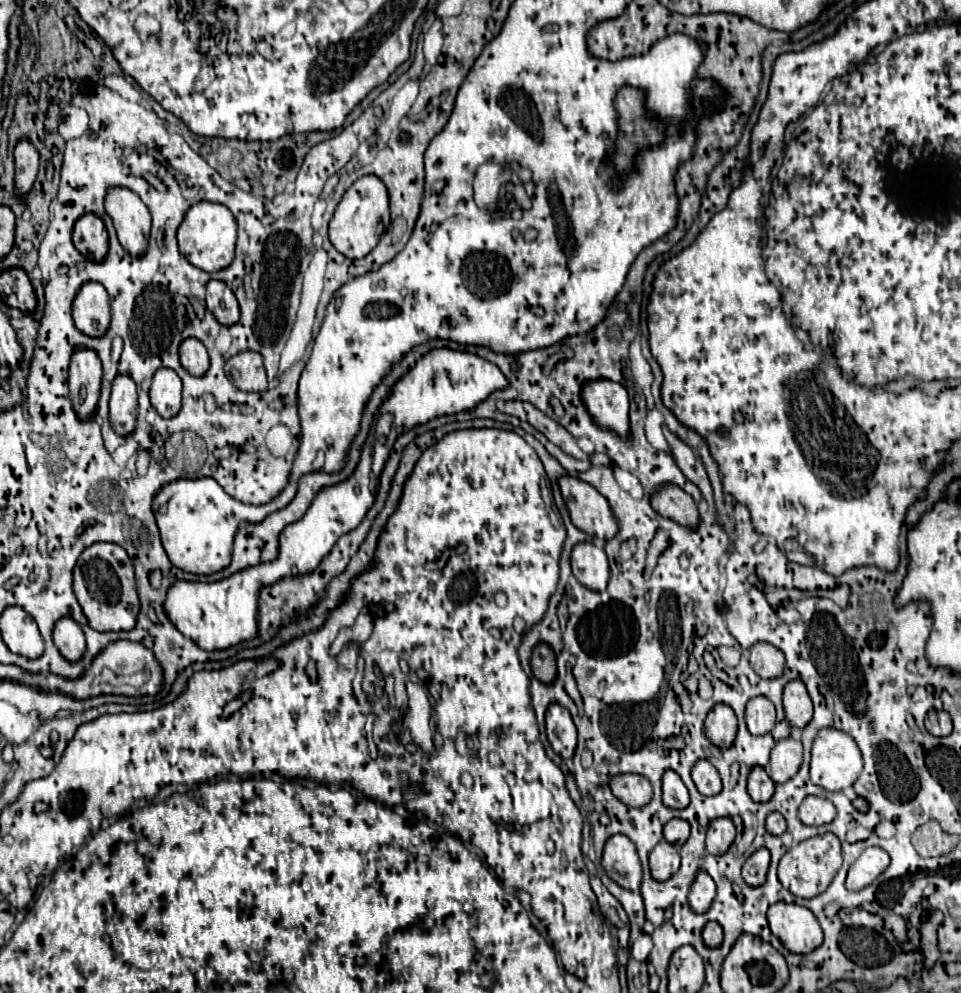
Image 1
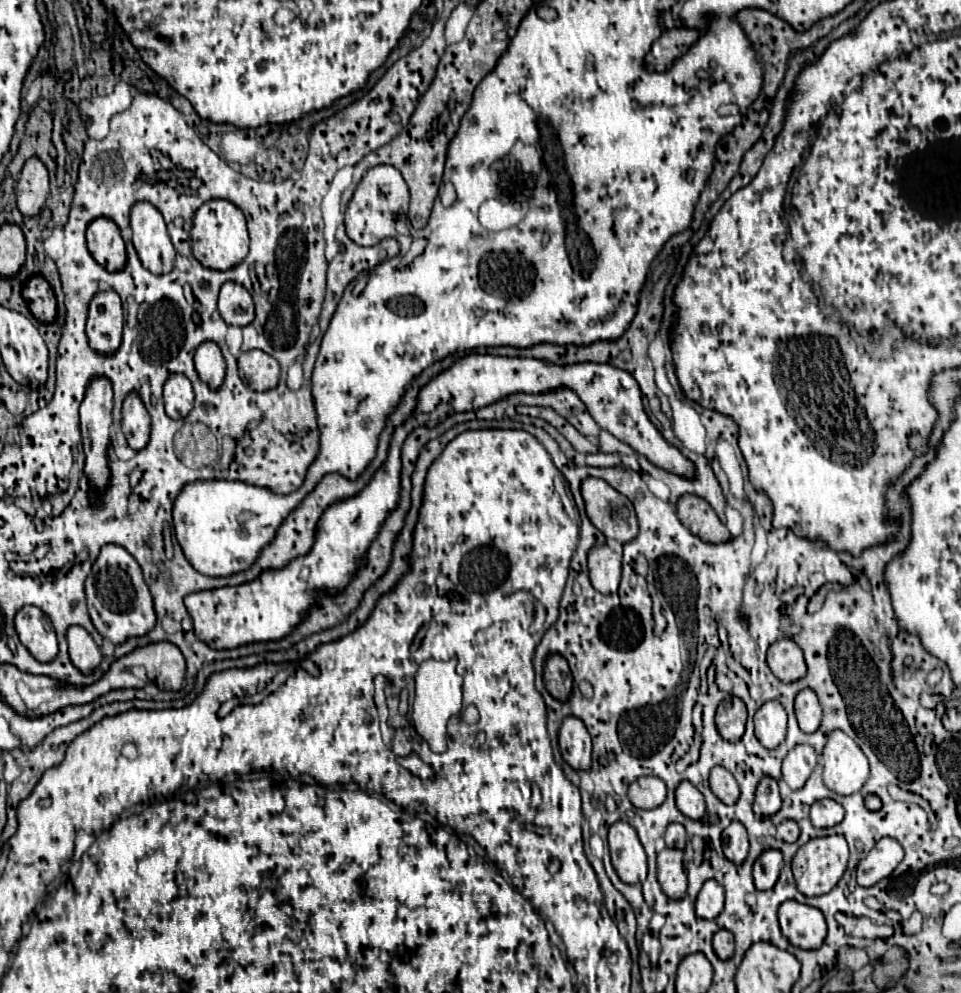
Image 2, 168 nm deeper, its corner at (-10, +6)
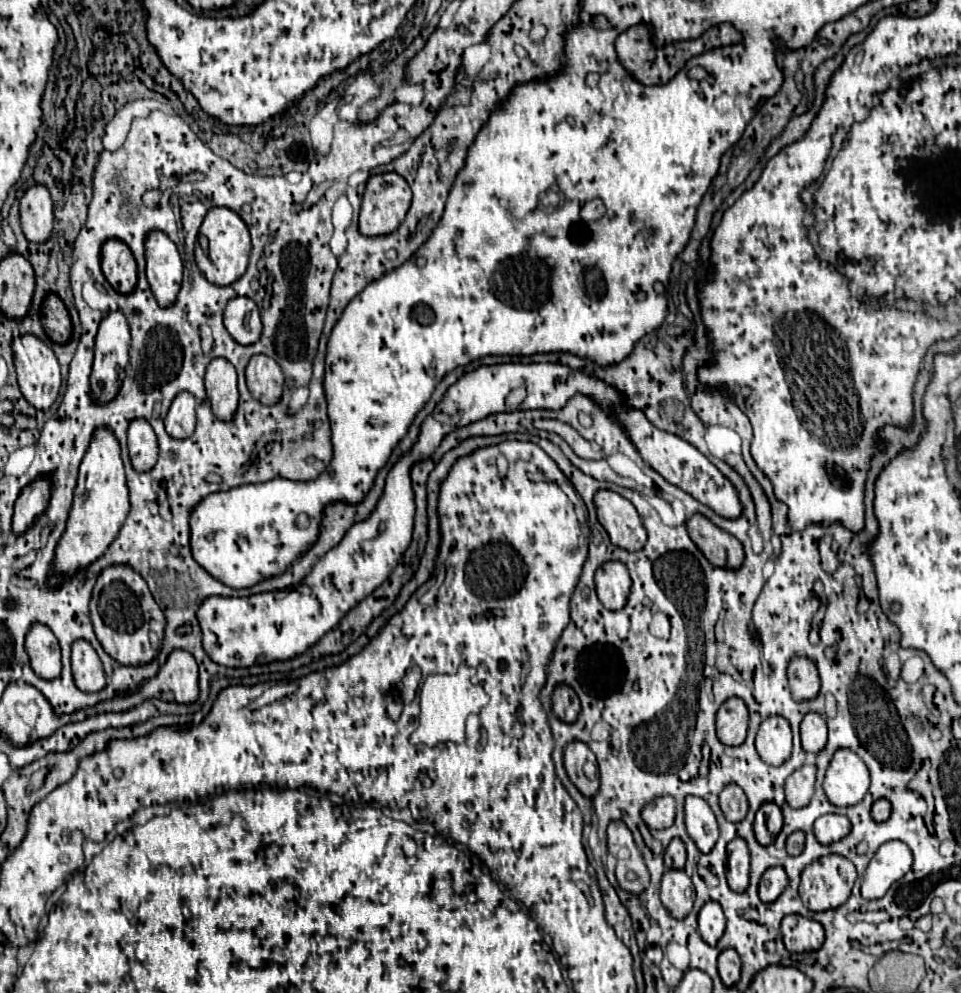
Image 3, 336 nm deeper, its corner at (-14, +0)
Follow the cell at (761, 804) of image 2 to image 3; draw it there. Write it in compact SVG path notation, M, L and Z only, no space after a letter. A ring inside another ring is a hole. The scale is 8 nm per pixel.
M764 802L756 812L754 820L754 834L762 846L774 842L778 832L782 830L782 810L776 802Z

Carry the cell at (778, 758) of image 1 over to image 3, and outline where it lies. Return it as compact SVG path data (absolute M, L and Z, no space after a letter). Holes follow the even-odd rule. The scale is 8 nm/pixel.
M804 764L802 768L794 770L786 778L786 802L792 808L802 808L810 802L814 794L814 780L816 780L816 766L814 764Z

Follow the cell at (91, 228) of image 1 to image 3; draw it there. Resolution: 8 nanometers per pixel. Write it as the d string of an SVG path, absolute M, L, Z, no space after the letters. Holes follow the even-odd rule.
M106 240L102 246L102 272L112 288L128 294L136 286L136 260L122 240Z

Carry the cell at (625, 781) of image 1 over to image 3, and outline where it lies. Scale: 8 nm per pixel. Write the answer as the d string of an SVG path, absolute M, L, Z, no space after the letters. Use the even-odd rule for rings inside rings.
M658 796L658 798L650 800L650 802L644 806L644 810L642 810L642 820L644 820L652 830L660 830L660 828L672 826L674 814L676 814L674 798L670 798L670 796Z

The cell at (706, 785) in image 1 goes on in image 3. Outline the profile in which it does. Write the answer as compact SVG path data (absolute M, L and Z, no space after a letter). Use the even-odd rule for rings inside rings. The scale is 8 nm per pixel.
M726 784L720 792L720 808L730 822L740 822L748 812L748 800L738 784Z

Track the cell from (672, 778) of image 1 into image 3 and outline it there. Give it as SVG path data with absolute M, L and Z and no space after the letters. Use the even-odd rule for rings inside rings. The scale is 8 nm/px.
M688 796L684 810L690 838L702 852L710 852L718 840L718 822L712 808L708 806L706 800L698 796Z

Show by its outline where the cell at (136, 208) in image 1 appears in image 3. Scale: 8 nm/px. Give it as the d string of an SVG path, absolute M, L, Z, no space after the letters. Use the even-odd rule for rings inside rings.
M160 230L146 236L146 276L160 306L174 302L182 282L182 258L176 244Z

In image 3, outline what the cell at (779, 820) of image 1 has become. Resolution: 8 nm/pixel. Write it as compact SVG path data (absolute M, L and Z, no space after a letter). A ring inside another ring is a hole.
M792 832L790 836L788 836L788 840L786 840L786 852L790 854L790 856L796 856L796 854L800 854L804 850L804 834L802 832Z

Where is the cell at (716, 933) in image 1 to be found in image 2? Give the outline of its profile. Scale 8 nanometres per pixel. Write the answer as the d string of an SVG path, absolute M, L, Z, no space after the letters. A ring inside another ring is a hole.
M718 930L714 934L714 952L720 960L728 960L734 954L734 936L728 930Z

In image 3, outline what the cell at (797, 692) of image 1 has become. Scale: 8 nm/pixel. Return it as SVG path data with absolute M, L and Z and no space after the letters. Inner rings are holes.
M808 712L800 724L802 748L806 752L820 752L826 744L826 720L816 712Z

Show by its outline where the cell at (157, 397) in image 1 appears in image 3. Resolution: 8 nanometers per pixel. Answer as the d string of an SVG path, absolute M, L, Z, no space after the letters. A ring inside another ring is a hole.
M180 392L168 410L166 416L166 432L172 438L188 438L194 432L196 424L196 398L190 392Z

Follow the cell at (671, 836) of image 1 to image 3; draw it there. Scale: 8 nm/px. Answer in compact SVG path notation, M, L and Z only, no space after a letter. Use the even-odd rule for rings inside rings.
M674 838L664 850L664 866L666 868L684 868L686 862L686 846L680 838Z

